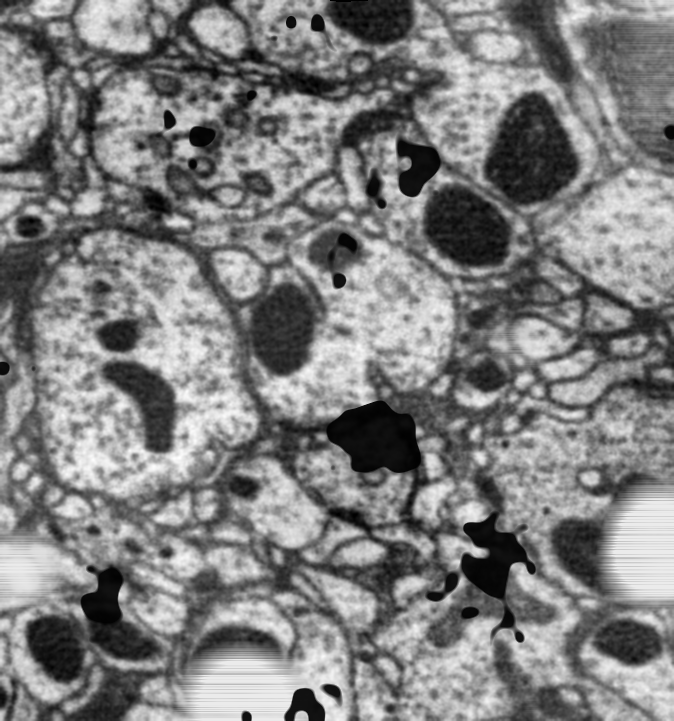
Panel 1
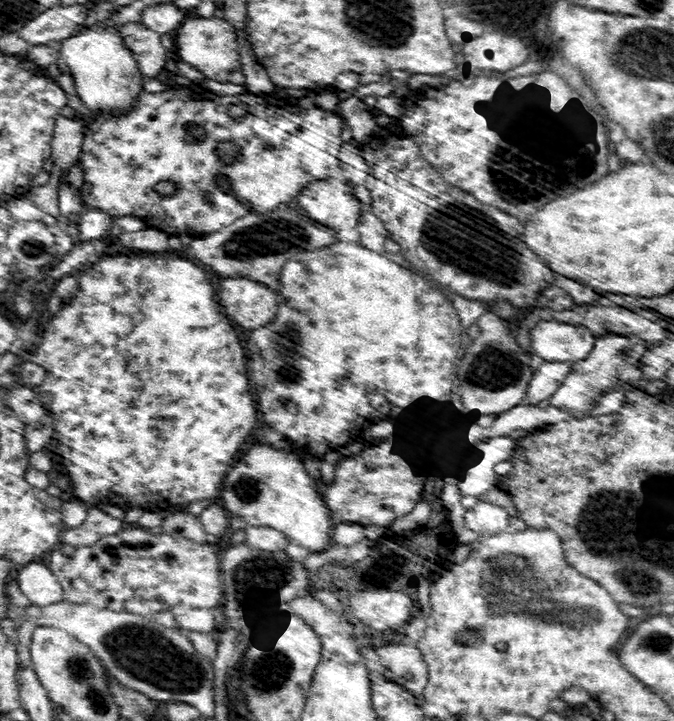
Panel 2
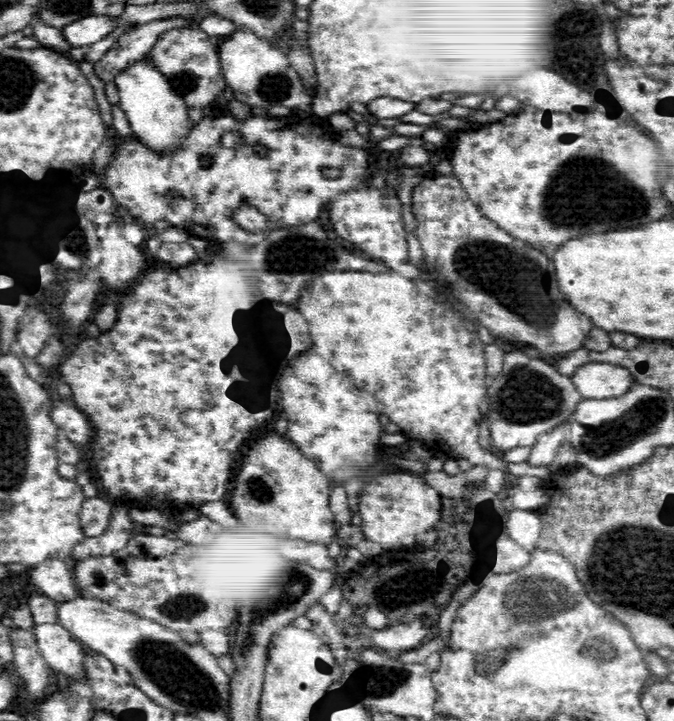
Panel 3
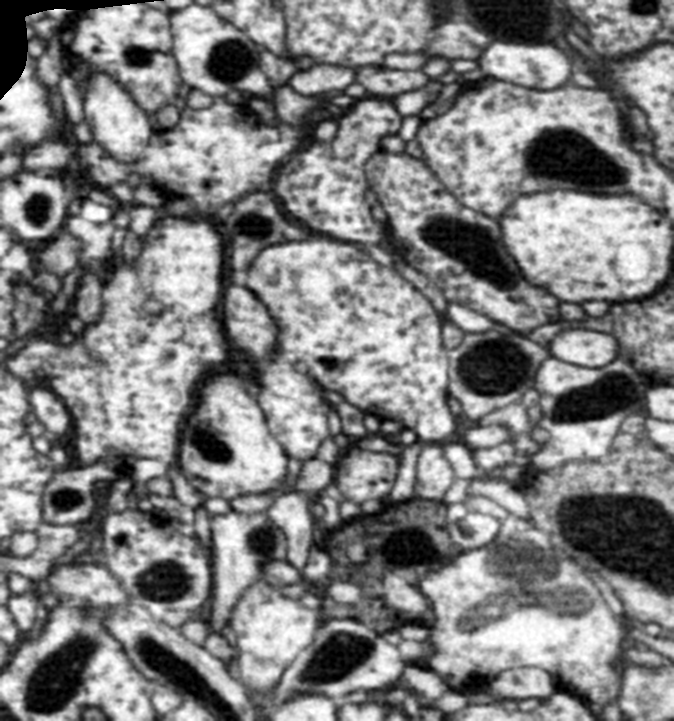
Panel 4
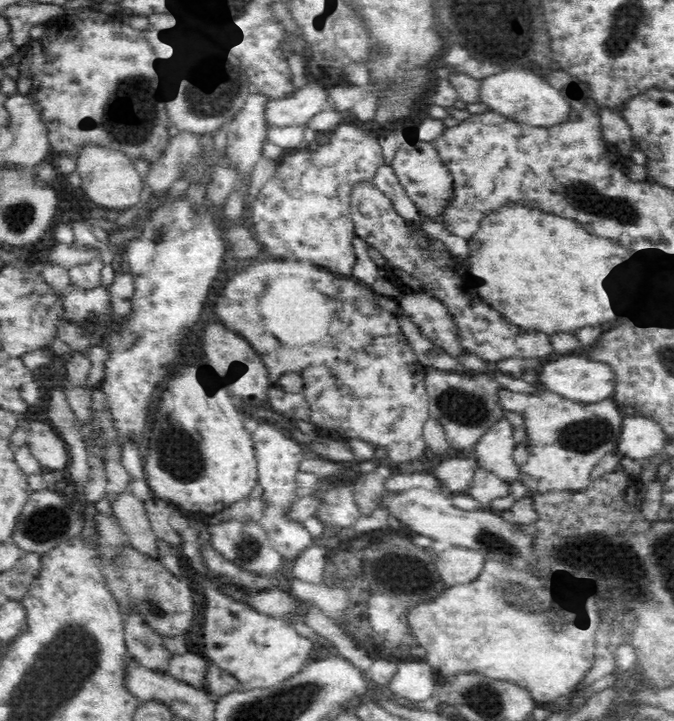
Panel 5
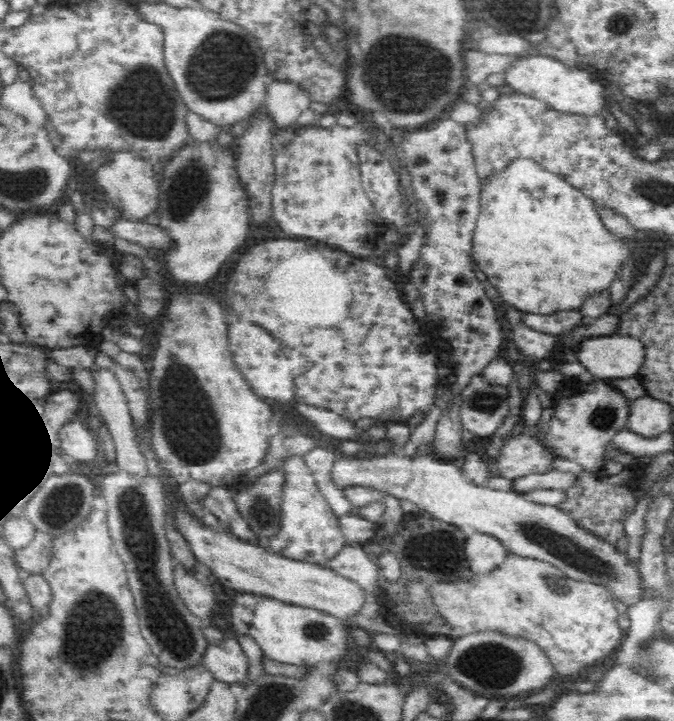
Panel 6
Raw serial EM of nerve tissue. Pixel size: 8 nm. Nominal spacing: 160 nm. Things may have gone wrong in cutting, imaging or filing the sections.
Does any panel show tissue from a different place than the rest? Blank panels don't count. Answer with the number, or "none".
none

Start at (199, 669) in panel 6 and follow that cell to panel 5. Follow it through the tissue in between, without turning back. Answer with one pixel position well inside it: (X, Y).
(152, 719)

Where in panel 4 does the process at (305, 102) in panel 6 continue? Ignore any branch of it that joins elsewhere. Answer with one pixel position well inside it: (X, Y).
(321, 78)

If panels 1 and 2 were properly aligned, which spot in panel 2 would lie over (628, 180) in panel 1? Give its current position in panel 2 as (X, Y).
(628, 176)

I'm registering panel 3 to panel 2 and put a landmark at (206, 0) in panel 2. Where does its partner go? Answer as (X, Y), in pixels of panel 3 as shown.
(261, 12)

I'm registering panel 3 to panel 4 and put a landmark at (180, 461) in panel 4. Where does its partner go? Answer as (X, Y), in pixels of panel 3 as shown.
(213, 487)

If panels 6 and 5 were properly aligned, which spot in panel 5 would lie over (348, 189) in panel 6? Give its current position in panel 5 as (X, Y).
(332, 213)

